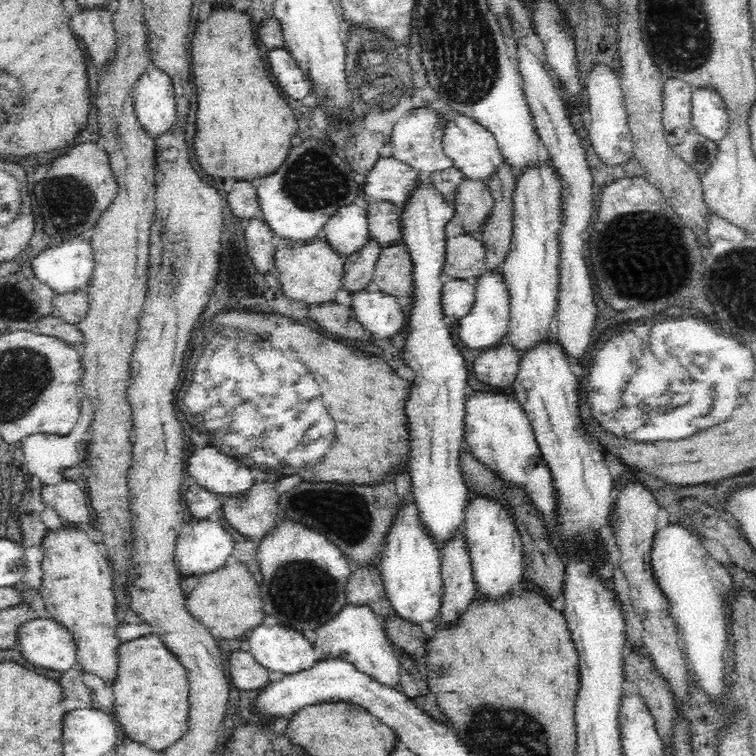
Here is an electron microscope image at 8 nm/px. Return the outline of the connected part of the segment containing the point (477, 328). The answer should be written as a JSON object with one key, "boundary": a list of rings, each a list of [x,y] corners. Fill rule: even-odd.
{"boundary":[[[487,270],[476,277],[474,306],[467,315],[458,319],[458,334],[465,347],[480,351],[492,348],[506,338],[510,320],[510,291],[503,273],[498,270]]]}

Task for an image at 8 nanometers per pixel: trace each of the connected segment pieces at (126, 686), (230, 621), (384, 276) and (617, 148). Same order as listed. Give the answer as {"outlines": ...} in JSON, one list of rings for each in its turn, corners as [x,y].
{"outlines":[[[[154,634],[128,640],[118,650],[120,672],[111,686],[114,691],[114,719],[132,741],[156,752],[164,751],[188,732],[188,671],[180,659]]],[[[244,563],[225,564],[200,574],[197,586],[186,597],[186,607],[200,623],[210,631],[212,637],[222,640],[243,640],[243,634],[261,626],[266,616],[261,600],[261,590],[255,576]]],[[[402,244],[384,248],[376,263],[372,282],[393,297],[412,297],[412,260]]],[[[597,64],[593,66],[585,82],[589,102],[586,119],[588,120],[587,128],[590,141],[592,141],[593,148],[596,150],[599,159],[608,166],[628,162],[633,156],[634,143],[627,120],[627,111],[620,81],[619,76],[610,67]]]]}

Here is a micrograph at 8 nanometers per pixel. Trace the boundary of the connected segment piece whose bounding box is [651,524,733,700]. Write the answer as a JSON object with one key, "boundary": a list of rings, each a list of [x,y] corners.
{"boundary":[[[666,525],[656,533],[651,557],[656,582],[670,601],[670,615],[683,633],[687,665],[697,674],[699,688],[721,700],[726,693],[724,653],[728,649],[725,596],[733,588],[732,575],[711,557],[701,539],[690,528]]]}

